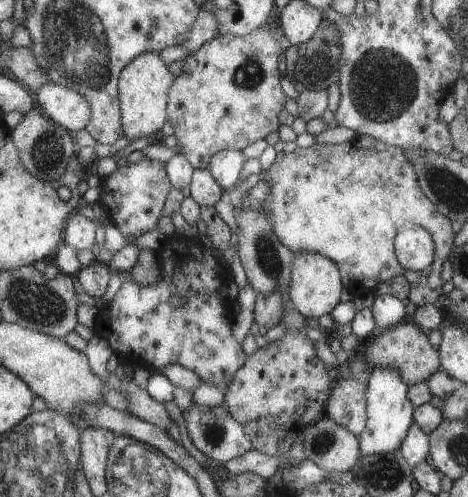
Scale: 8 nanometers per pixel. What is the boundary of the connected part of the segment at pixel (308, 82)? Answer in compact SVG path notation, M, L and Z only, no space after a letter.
M322 20L319 28L308 41L296 45L290 44L285 49L283 71L298 93L308 90L325 90L329 84L333 84L333 82L337 82L340 79L338 64L340 52L340 34L338 29Z

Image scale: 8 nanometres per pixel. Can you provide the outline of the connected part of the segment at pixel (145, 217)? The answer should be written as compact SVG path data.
M145 156L135 163L127 162L126 166L117 167L110 175L102 177L97 186L97 203L104 211L106 220L121 234L138 237L157 224L169 188L165 164Z

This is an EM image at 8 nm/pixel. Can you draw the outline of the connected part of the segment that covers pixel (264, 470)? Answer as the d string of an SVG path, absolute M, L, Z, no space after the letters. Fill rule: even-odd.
M251 448L240 457L233 457L223 464L226 472L230 475L238 475L249 471L267 481L277 472L279 460L280 458L277 455L269 456Z

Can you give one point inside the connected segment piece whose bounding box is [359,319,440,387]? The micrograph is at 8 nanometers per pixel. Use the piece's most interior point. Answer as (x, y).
(407, 349)

